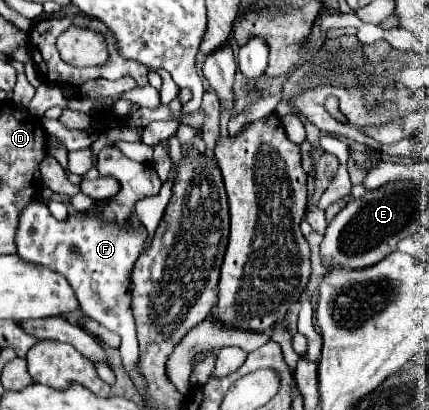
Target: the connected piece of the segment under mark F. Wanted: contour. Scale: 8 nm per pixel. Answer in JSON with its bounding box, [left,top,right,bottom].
[17,202,147,392]

